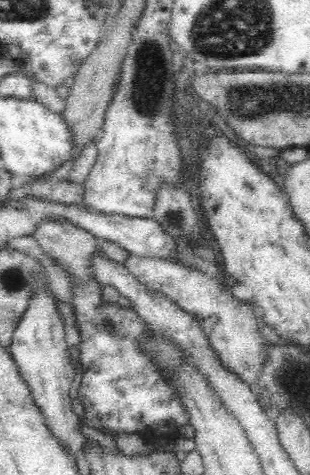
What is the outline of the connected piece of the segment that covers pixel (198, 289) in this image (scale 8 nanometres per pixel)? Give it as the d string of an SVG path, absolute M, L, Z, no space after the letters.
M132 255L125 266L140 281L144 281L150 289L161 292L180 308L194 315L208 334L214 347L218 349L226 366L238 372L254 388L256 366L259 366L261 361L261 344L264 338L258 330L256 320L258 310L253 303L239 301L230 291L222 288L216 279L207 277L198 269L186 268L178 263L156 258L142 259Z

